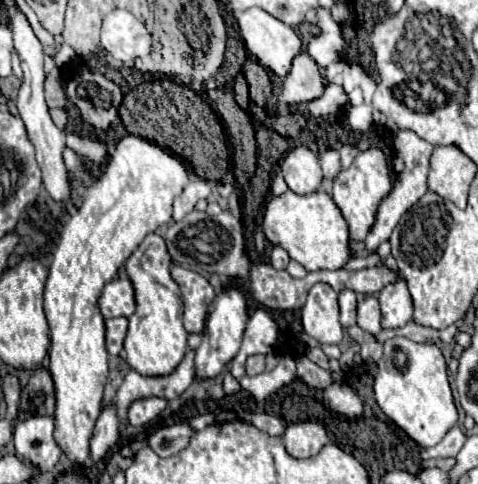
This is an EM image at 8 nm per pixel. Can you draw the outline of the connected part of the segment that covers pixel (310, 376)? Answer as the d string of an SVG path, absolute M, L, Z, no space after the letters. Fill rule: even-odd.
M307 357L297 359L297 377L313 389L325 389L331 385L331 369L321 369Z

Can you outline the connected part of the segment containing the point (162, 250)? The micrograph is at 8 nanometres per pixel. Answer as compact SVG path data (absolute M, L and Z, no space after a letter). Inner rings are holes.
M157 233L147 235L125 263L125 273L135 291L137 309L129 317L123 351L127 363L141 375L169 375L187 353L187 331L183 327L181 291L179 285L171 279L169 267L171 257L167 255L165 241Z

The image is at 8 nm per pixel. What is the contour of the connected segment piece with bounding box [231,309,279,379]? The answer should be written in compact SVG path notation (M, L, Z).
M257 309L249 317L243 345L241 345L239 353L235 355L235 359L231 361L233 377L239 379L245 375L245 359L249 355L269 353L277 341L277 335L279 335L279 325L275 323L275 319L265 309Z

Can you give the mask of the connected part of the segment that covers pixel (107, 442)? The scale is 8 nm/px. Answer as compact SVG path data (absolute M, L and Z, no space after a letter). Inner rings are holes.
M107 403L97 419L97 425L93 429L91 437L91 461L103 459L103 455L119 441L121 435L121 421L117 415L115 403Z

